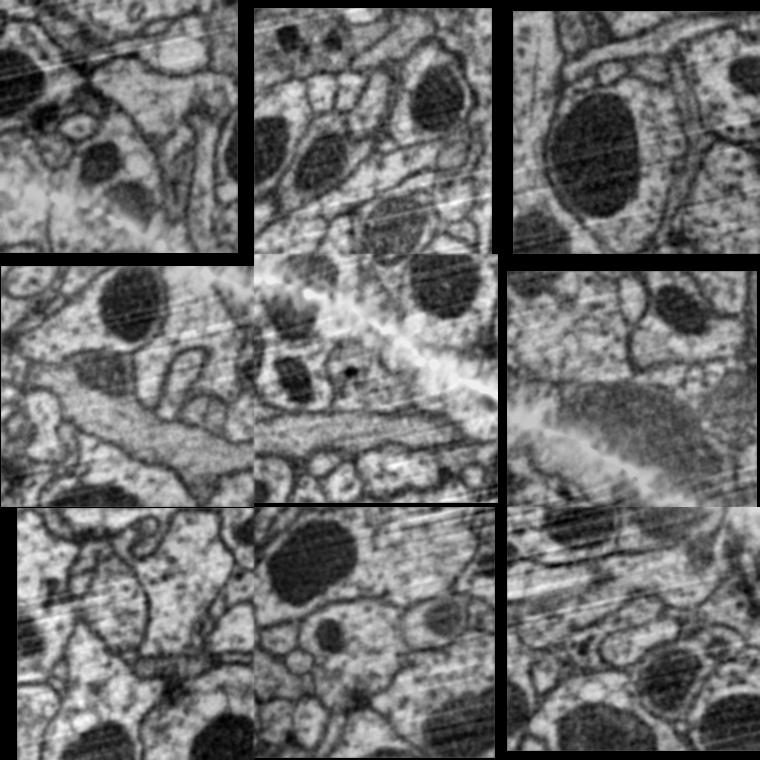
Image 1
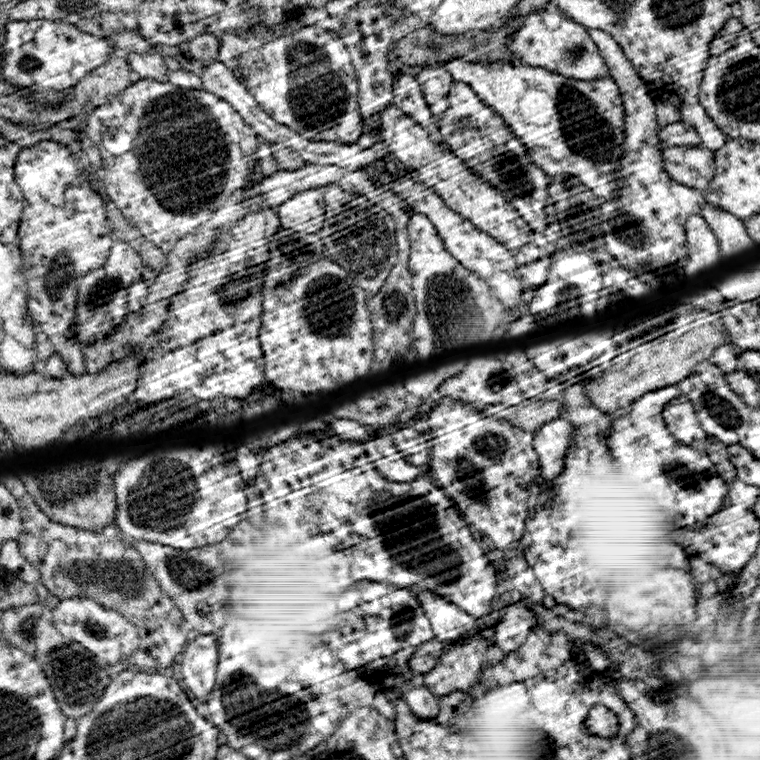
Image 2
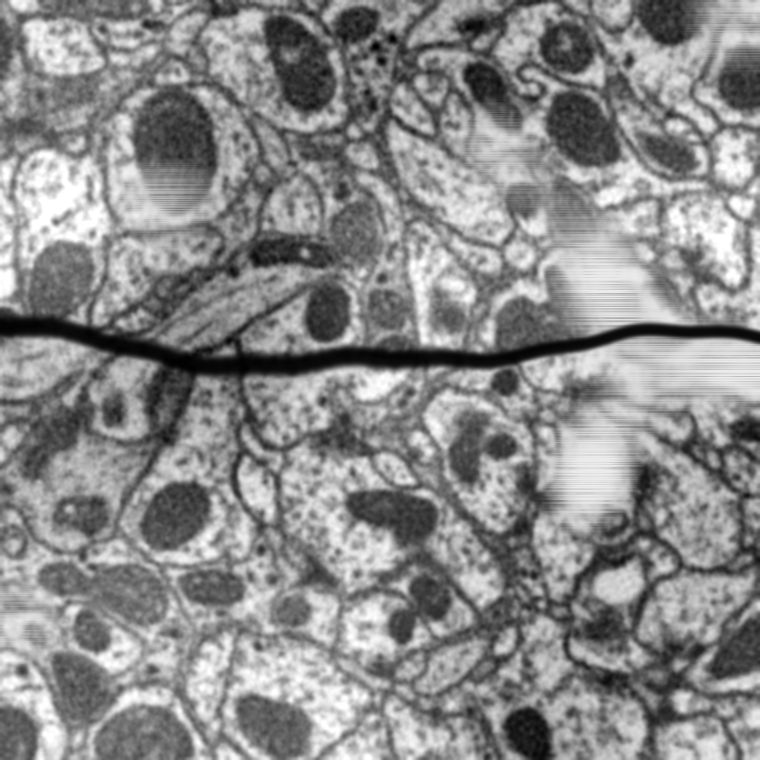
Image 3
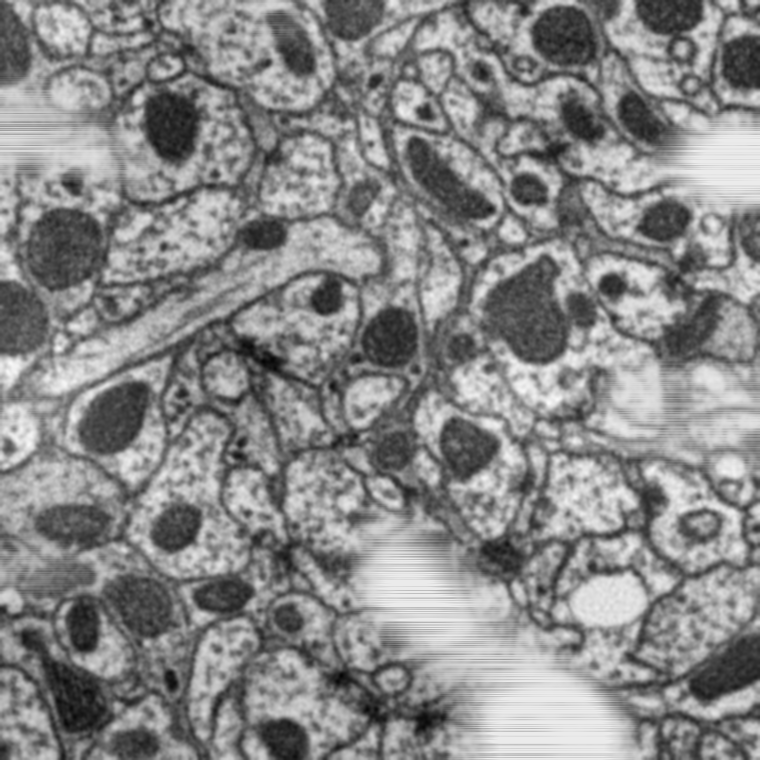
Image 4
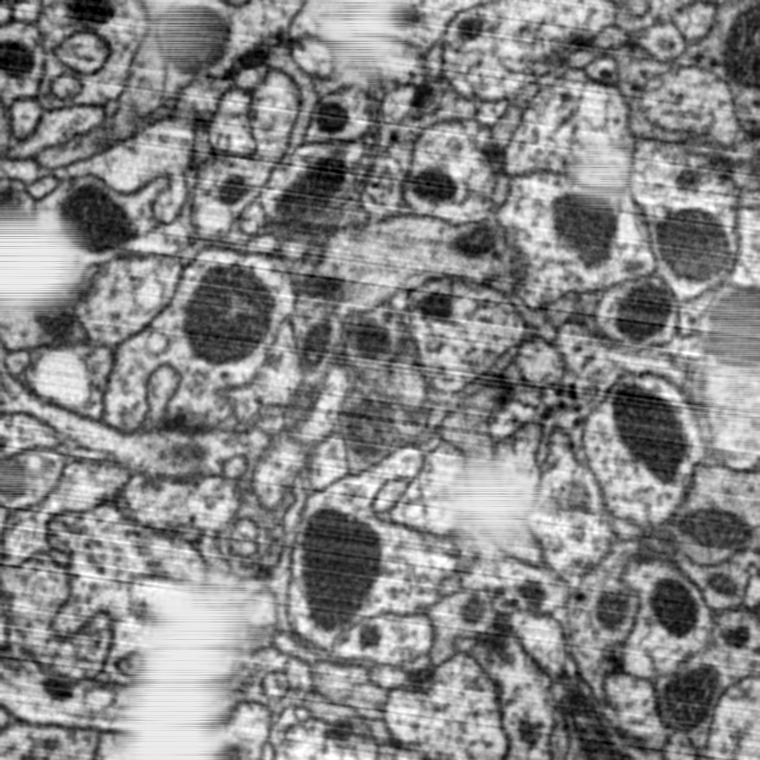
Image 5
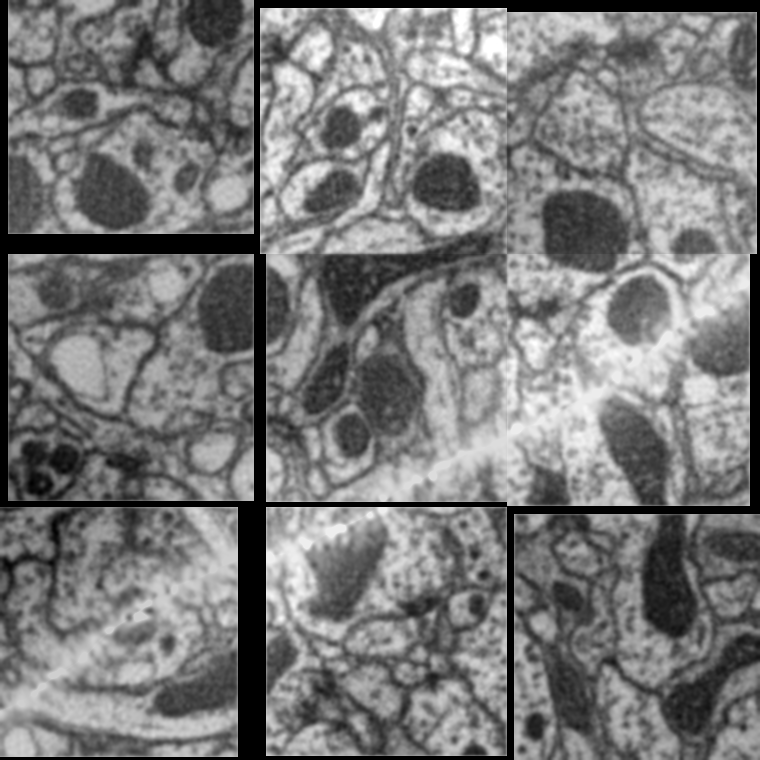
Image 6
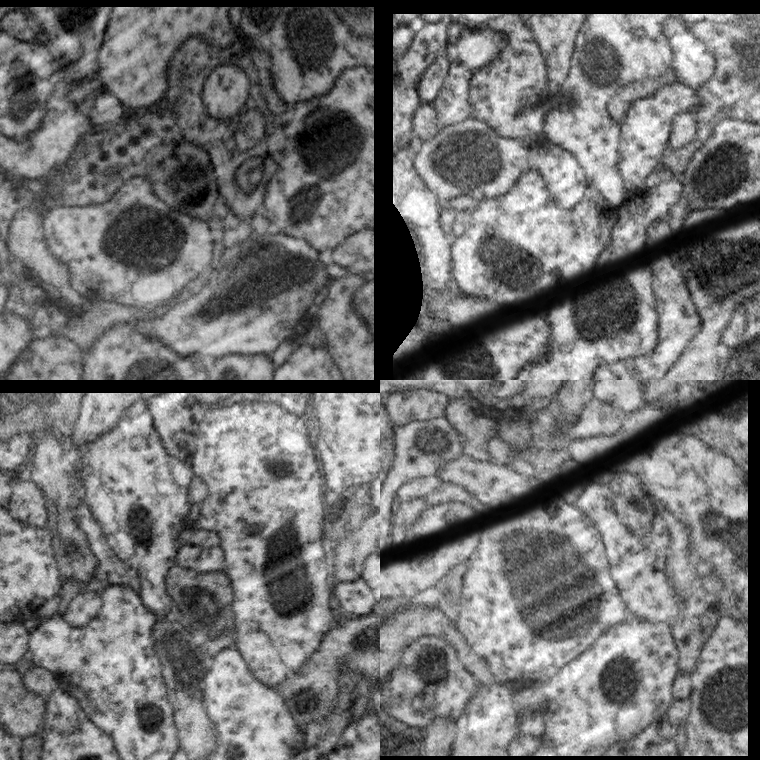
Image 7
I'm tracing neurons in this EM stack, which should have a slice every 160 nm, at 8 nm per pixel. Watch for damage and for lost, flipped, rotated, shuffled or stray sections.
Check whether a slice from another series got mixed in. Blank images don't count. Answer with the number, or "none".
none

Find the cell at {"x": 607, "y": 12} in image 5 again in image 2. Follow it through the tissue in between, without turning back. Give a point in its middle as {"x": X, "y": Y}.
{"x": 304, "y": 78}

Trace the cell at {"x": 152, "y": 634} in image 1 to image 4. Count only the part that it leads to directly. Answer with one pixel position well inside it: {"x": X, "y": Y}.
{"x": 589, "y": 495}

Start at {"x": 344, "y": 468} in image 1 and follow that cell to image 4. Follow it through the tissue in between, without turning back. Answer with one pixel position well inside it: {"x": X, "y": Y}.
{"x": 386, "y": 491}

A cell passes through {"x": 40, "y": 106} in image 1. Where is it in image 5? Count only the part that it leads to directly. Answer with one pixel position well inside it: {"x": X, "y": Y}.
{"x": 7, "y": 60}

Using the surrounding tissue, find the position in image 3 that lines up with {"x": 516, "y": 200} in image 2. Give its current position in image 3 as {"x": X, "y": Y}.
{"x": 512, "y": 201}

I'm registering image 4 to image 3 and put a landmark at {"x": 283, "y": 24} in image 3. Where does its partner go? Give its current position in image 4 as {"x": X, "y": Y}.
{"x": 283, "y": 14}

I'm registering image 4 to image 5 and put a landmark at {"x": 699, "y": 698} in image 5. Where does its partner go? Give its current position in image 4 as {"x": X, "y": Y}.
{"x": 60, "y": 698}

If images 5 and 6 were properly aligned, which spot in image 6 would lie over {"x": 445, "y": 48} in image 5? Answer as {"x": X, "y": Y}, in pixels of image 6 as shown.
{"x": 458, "y": 51}

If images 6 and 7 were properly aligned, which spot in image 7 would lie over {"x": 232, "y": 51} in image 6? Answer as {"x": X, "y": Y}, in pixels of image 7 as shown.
{"x": 618, "y": 107}

